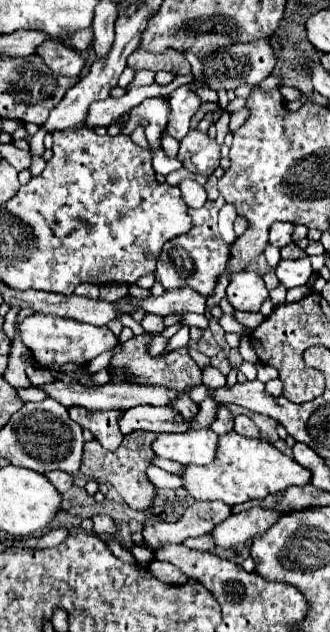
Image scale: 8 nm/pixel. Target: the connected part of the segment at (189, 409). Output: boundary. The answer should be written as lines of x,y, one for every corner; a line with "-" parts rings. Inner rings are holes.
182,394
180,400
176,400
176,404
172,404
172,408
176,408
180,412
180,416
184,416
184,420
192,420
200,410
200,406
196,406
196,404
192,404
192,400
188,400
188,394

